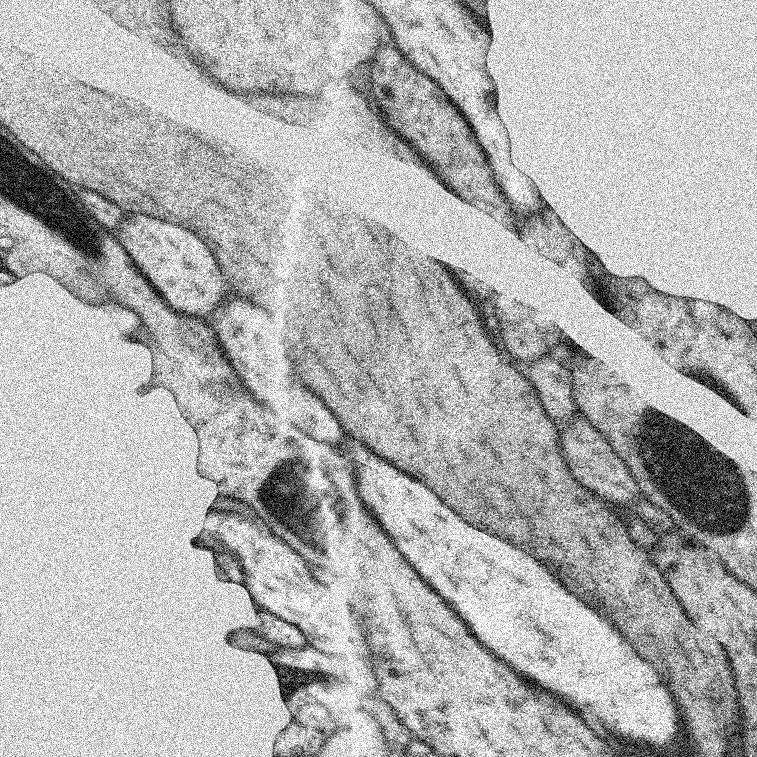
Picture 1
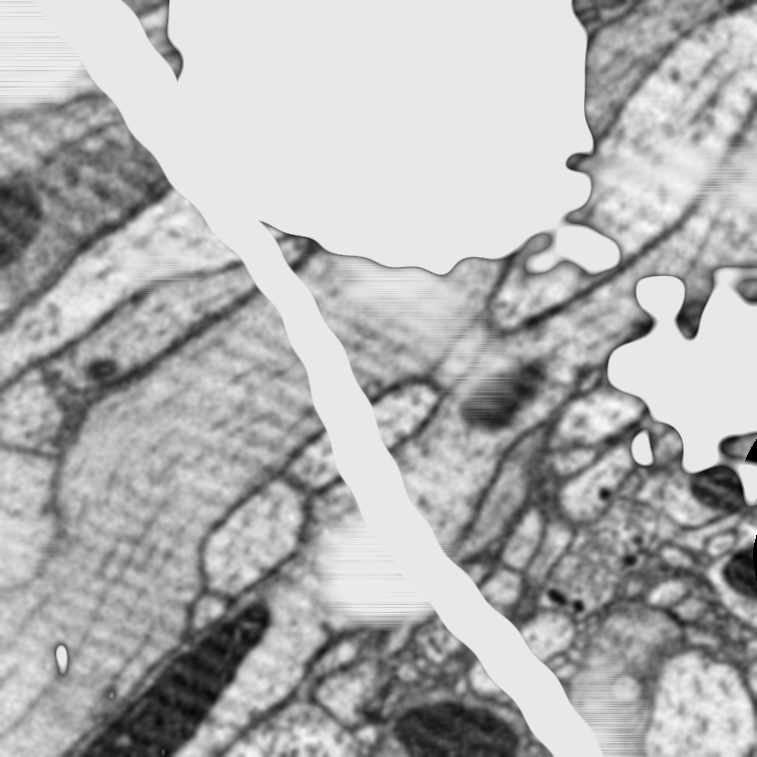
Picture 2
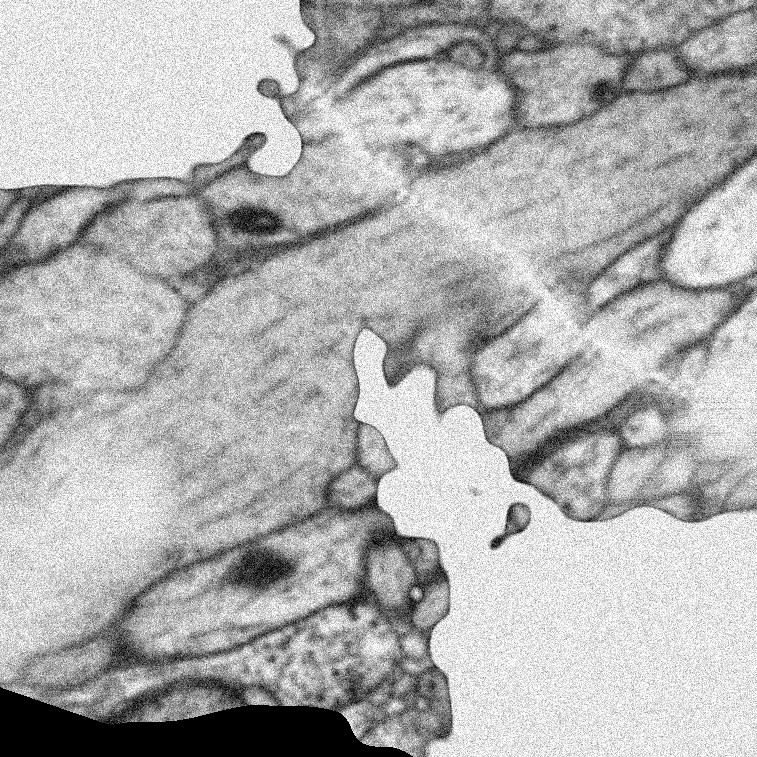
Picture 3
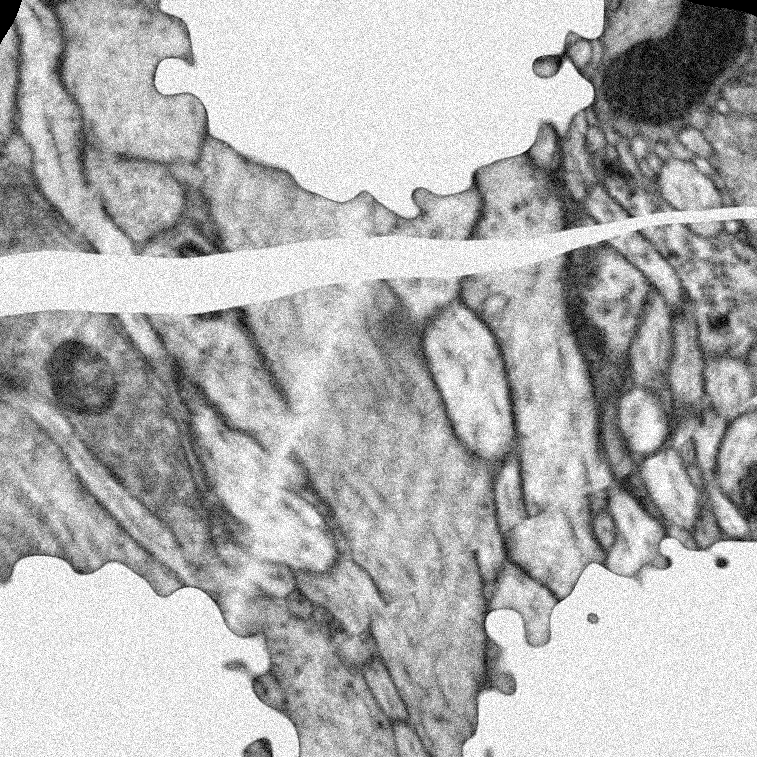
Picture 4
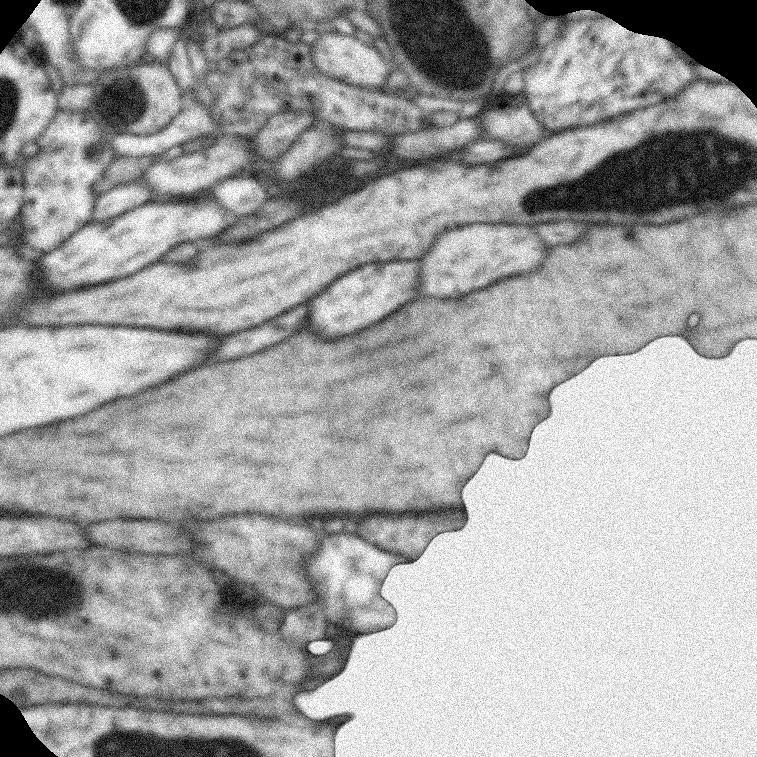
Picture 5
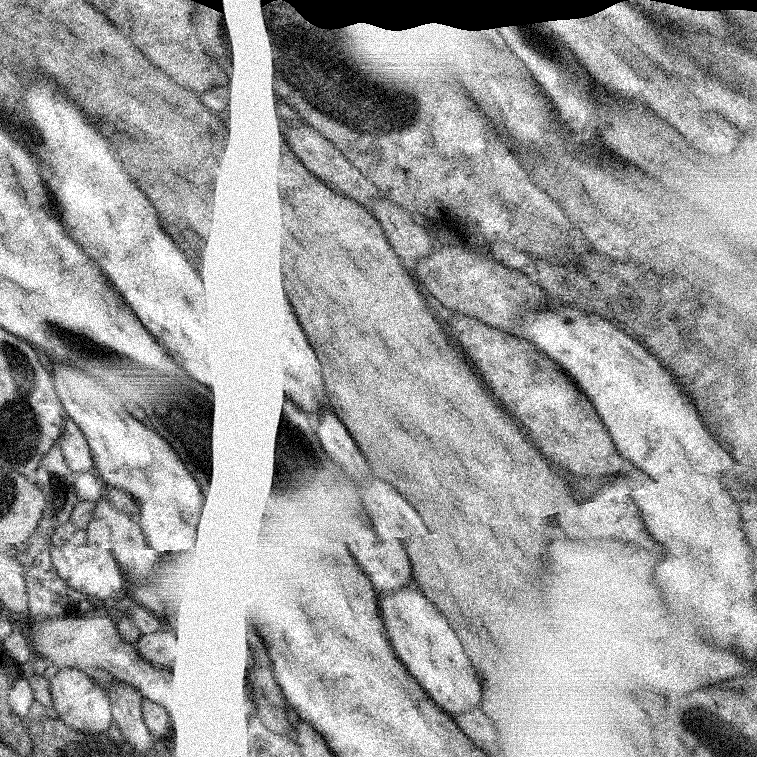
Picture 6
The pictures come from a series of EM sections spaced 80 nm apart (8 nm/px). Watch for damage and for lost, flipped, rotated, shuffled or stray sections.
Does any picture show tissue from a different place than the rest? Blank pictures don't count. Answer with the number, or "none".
none

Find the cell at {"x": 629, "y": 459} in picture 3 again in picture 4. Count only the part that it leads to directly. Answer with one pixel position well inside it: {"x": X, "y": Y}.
{"x": 651, "y": 359}

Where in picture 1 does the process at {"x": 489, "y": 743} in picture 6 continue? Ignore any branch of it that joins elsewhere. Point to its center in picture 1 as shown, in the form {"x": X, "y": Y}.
{"x": 105, "y": 213}

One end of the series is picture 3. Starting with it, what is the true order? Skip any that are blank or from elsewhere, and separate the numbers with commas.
3, 4, 5, 2, 1, 6

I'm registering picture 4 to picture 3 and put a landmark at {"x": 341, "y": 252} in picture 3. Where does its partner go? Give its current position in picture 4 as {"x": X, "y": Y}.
{"x": 275, "y": 330}

